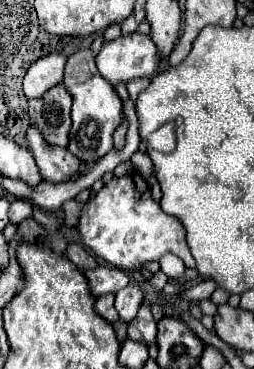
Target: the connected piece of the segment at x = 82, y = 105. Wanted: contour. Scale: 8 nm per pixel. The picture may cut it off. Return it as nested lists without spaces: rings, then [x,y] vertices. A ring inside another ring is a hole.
[[[89,49],[75,51],[65,67],[65,79],[63,85],[73,97],[73,127],[69,133],[69,151],[81,161],[95,165],[105,153],[113,149],[113,133],[121,125],[123,115],[123,103],[119,95],[115,93],[115,87],[103,79],[95,67],[95,57]]]

